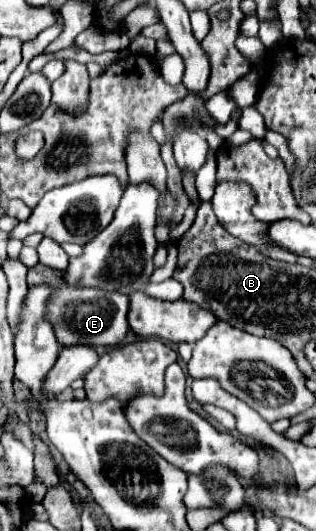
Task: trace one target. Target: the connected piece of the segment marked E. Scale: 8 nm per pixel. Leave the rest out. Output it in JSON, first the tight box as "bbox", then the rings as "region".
{"bbox":[27,237,129,347],"region":[[[43,237],[43,241],[37,247],[39,253],[39,265],[31,267],[27,273],[27,285],[51,285],[55,293],[49,297],[49,303],[45,307],[45,321],[51,323],[59,347],[73,347],[73,345],[87,345],[87,347],[117,347],[125,339],[129,325],[127,325],[127,307],[129,297],[117,291],[103,291],[93,287],[69,287],[65,281],[65,271],[69,255],[63,251],[61,243],[57,243],[51,237]]]}

